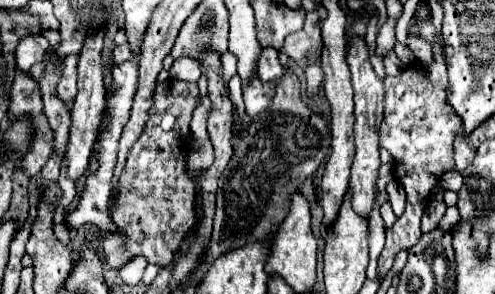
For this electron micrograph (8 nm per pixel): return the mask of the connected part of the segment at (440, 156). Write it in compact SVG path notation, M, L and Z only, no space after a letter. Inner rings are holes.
M431 20L429 22L421 22L419 24L419 36L431 44L433 48L433 62L427 64L427 62L413 62L409 66L405 66L397 76L385 76L383 84L385 84L385 120L381 124L381 146L389 150L389 154L393 156L395 160L395 180L405 188L405 194L407 194L407 208L403 212L401 218L397 218L397 222L387 228L387 242L385 242L385 248L379 256L379 278L387 276L387 272L391 270L393 266L393 260L395 256L401 252L401 250L409 250L413 248L419 238L421 238L421 216L425 212L425 206L431 198L431 190L439 184L441 176L449 170L455 168L455 160L453 160L453 140L455 136L463 136L465 138L465 132L463 132L463 122L461 118L457 116L457 112L447 104L447 94L445 94L445 88L447 88L447 66L445 66L445 60L443 60L443 40L441 36L435 32Z

